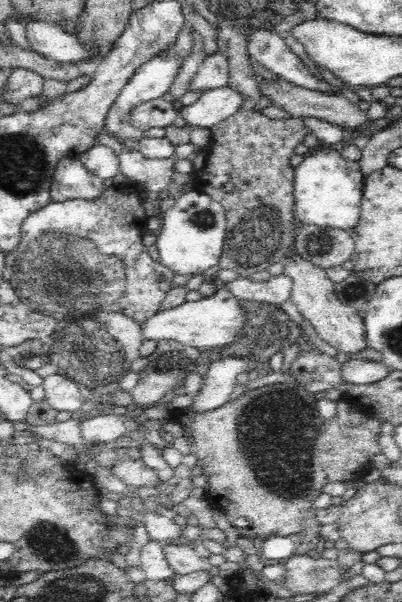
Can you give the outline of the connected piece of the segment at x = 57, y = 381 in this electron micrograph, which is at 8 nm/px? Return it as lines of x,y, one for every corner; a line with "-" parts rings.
53,374
47,376
41,382
41,386
45,389
46,401
49,406
57,412
80,412
84,402
79,395
79,388
75,382
63,376

